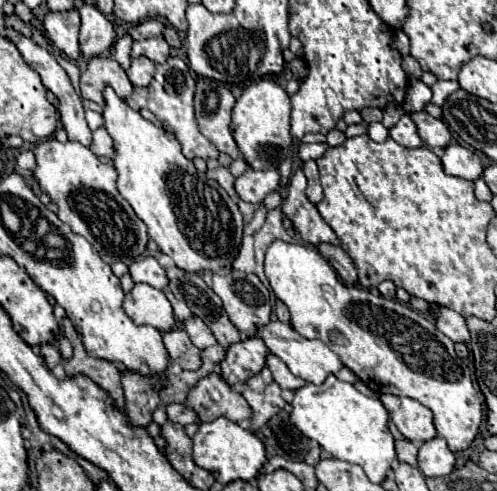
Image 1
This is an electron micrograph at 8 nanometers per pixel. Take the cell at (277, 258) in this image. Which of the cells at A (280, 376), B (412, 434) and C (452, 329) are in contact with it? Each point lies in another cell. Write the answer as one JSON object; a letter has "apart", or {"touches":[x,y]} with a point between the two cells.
{"A":"apart","B":{"touches":[419,403]},"C":{"touches":[441,332]}}

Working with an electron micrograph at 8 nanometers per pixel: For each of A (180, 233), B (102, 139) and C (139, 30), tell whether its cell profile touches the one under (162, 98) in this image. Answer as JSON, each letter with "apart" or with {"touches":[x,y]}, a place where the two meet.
{"A":{"touches":[177,141]},"B":"apart","C":"apart"}

